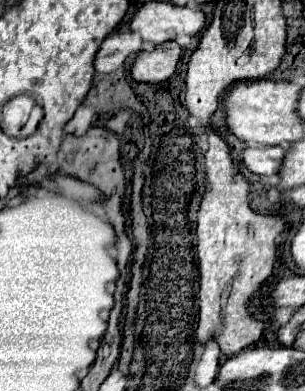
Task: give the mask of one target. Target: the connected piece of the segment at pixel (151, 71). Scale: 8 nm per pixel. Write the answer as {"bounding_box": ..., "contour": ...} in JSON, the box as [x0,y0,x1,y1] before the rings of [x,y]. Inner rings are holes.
{"bounding_box":[130,42,182,82],"contour":[[[162,42],[154,50],[140,50],[130,66],[130,76],[136,82],[164,82],[176,72],[176,62],[182,56],[182,48],[176,42]]]}

